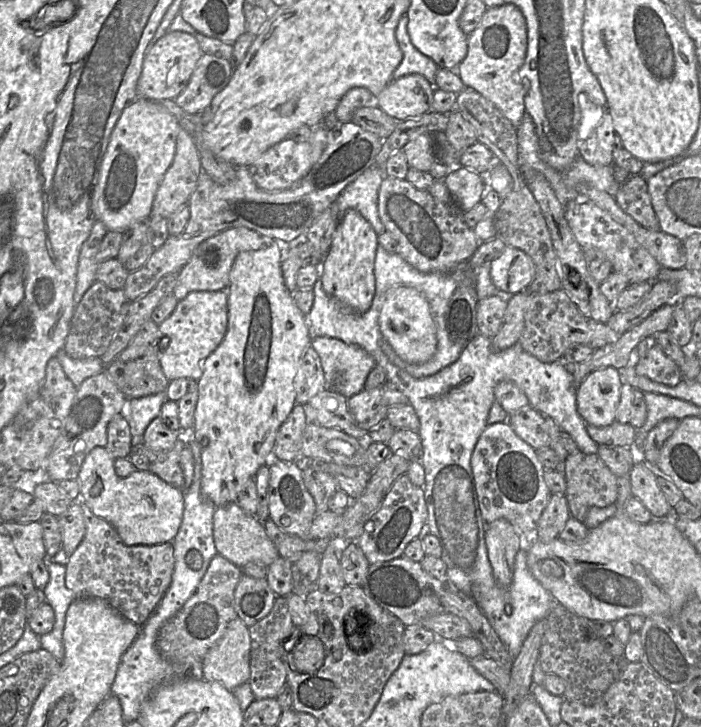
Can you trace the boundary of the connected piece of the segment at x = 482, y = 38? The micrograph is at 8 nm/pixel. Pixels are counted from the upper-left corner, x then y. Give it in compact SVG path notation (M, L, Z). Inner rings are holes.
M514 4L487 8L479 25L468 35L468 51L458 66L459 76L466 86L492 102L515 128L521 124L525 113L524 96L530 88L527 78L520 79L518 72L525 62L527 52L527 23L522 11Z

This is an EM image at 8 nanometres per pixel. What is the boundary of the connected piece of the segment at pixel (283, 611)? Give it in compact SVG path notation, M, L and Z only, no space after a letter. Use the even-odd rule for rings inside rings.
M277 596L270 613L249 627L250 679L255 699L277 698L287 682L287 672L282 660L282 643L290 636L294 624L288 610L287 598Z

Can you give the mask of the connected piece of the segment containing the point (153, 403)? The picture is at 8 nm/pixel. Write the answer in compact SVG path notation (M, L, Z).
M166 392L127 399L124 412L131 433L132 446L143 442L143 434L153 419L159 417L162 405L168 400Z

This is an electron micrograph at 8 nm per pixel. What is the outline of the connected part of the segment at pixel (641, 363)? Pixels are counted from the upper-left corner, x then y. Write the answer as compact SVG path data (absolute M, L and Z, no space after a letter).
M655 342L644 357L636 358L634 367L638 375L668 386L676 386L683 378L679 366Z

